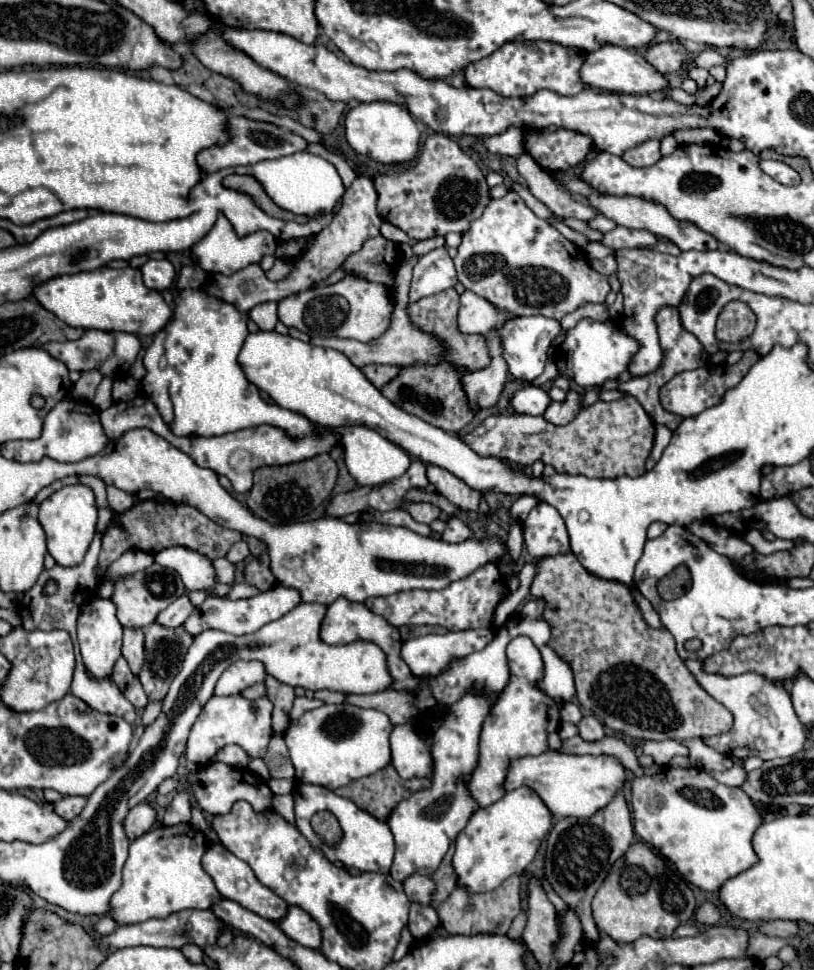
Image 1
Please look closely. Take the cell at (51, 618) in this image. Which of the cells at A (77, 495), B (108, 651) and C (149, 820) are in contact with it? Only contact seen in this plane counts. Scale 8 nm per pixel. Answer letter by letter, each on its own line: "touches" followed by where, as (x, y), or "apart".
A: touches (82, 557)
B: touches (78, 617)
C: apart

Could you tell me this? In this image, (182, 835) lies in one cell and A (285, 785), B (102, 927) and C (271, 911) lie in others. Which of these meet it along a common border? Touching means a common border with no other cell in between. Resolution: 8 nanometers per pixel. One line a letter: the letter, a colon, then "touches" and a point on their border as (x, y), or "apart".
A: apart
B: touches (112, 920)
C: touches (206, 872)

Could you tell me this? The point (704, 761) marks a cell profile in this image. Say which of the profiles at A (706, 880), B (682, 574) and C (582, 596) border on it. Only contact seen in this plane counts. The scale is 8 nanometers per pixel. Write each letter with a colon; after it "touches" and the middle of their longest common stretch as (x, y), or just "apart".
A: touches (699, 768)
B: apart
C: touches (690, 738)

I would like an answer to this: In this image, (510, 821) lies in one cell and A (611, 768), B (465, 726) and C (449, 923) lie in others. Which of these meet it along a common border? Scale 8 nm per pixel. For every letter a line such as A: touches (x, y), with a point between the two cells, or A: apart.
A: touches (538, 796)
B: touches (465, 826)
C: touches (488, 889)

